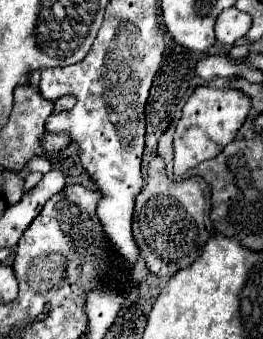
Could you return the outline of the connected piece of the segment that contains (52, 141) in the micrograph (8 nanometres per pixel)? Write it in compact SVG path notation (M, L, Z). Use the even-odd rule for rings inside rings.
M44 133L42 137L42 149L46 151L62 151L70 145L70 139L66 133Z

